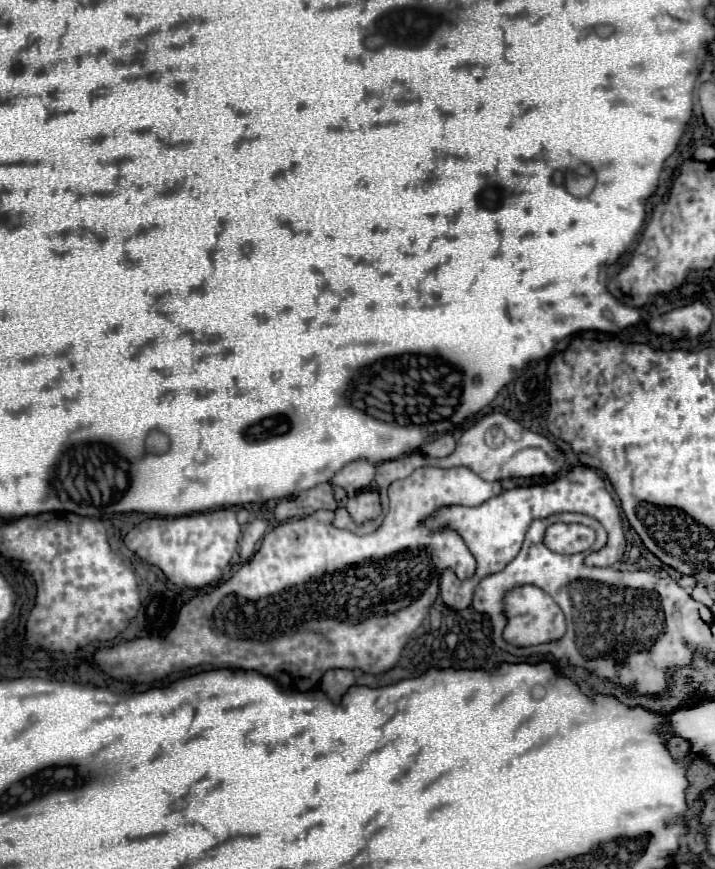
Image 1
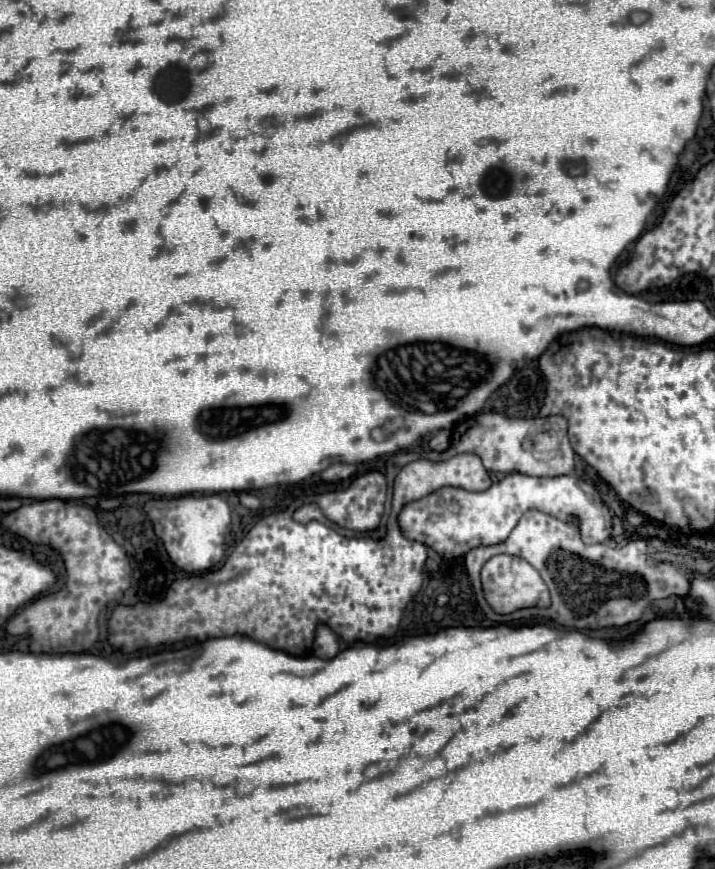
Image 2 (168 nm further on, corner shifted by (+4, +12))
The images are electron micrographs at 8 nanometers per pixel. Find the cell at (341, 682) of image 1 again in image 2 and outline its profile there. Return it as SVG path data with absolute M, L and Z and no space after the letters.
M317 623L315 629L315 641L313 641L313 655L321 657L321 659L331 659L339 653L339 641L337 635L325 625L325 623Z

